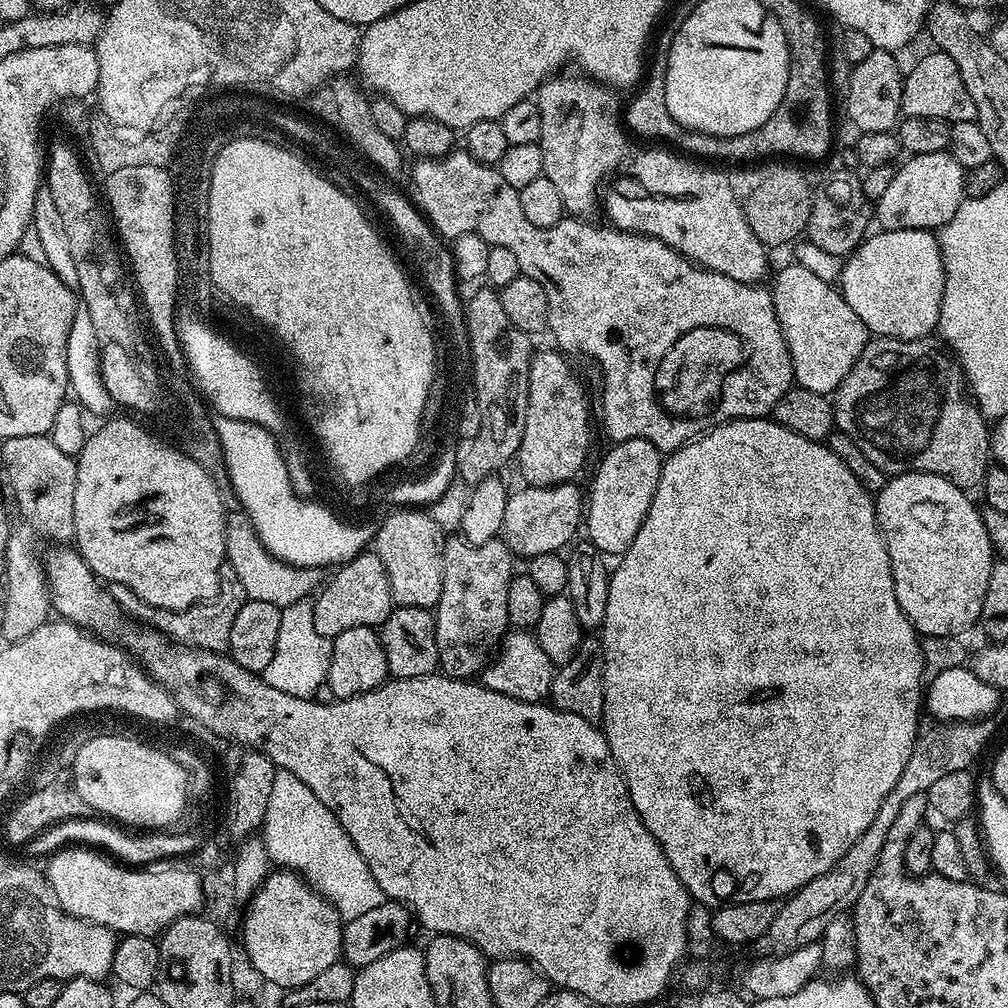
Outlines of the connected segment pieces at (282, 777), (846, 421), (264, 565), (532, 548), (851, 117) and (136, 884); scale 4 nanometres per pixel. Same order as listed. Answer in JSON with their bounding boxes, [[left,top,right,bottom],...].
[[262,770,385,921],[834,339,990,490],[224,510,321,609],[502,483,586,558],[844,48,905,133],[46,846,206,937]]

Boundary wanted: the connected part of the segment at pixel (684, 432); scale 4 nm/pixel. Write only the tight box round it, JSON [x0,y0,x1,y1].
[412,150,793,454]

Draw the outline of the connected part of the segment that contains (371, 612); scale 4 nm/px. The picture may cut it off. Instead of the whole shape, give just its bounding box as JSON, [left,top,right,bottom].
[314,550,394,638]

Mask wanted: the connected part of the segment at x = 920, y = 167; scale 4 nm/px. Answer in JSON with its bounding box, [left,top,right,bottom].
[874,151,966,230]

